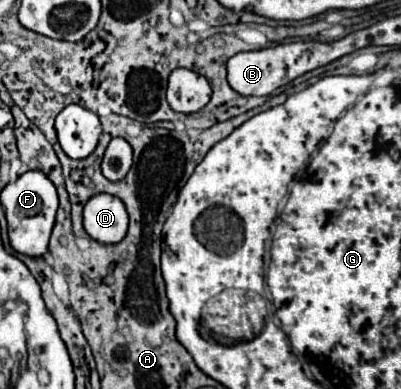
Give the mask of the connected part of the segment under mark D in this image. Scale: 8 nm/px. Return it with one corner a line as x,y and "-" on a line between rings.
108,193
94,195
84,205
84,229
98,243
120,243
128,231
128,213
124,203

